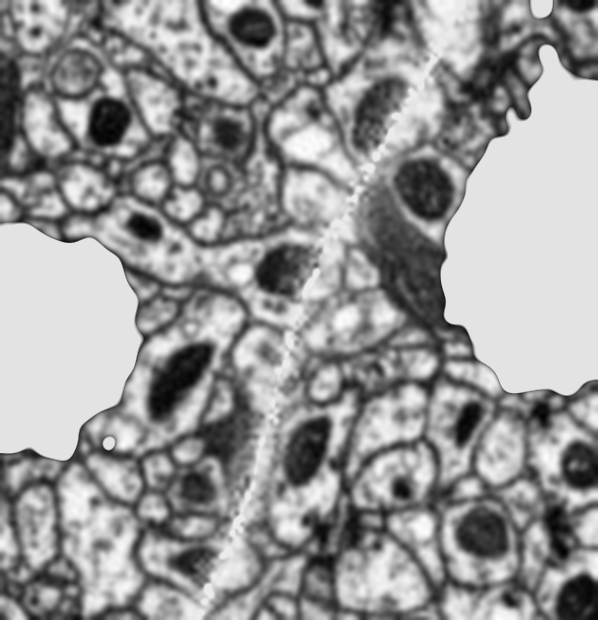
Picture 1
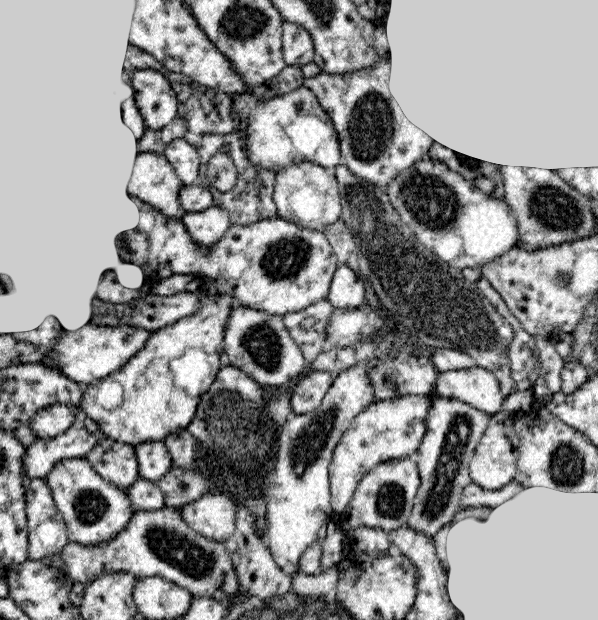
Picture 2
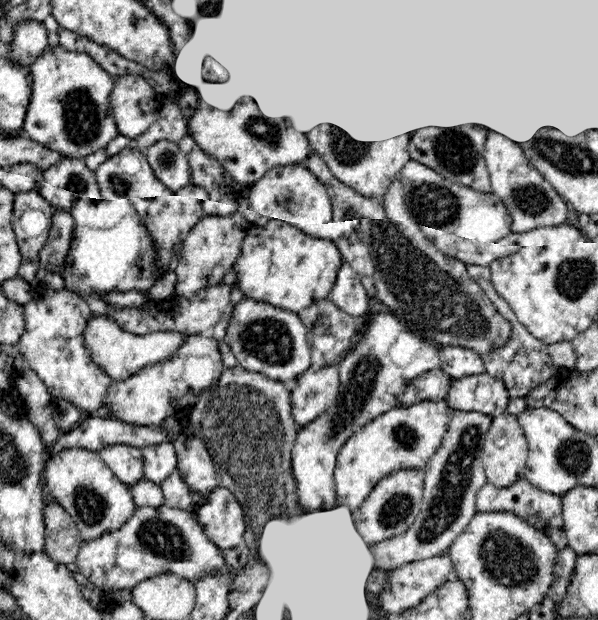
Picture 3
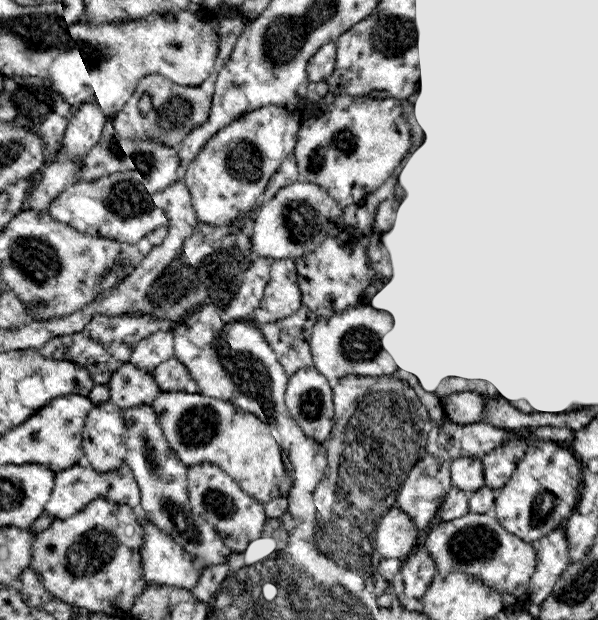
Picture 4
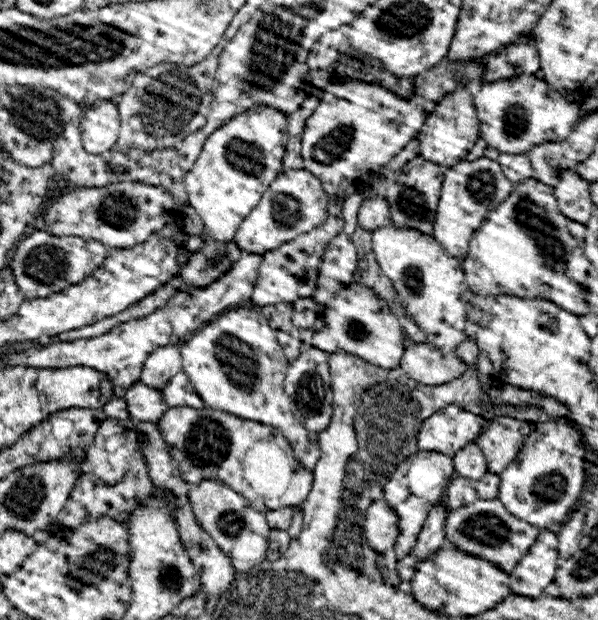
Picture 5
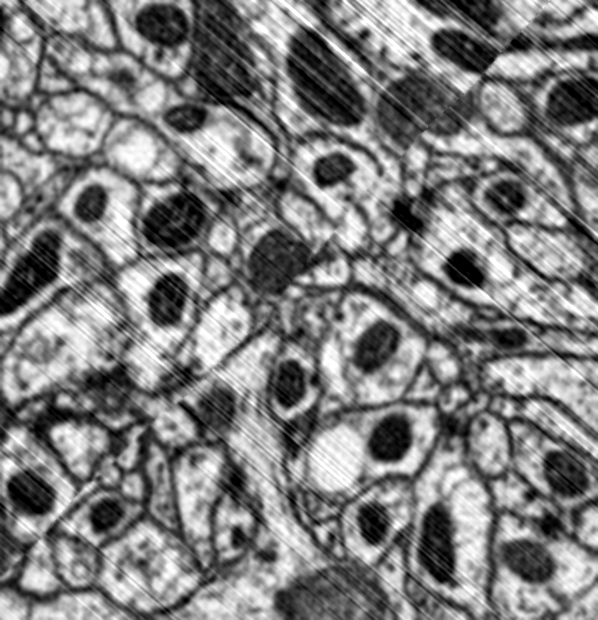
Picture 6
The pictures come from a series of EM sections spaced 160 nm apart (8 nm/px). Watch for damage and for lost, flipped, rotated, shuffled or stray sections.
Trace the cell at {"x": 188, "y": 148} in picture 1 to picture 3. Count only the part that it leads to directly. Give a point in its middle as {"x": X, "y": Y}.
{"x": 169, "y": 163}

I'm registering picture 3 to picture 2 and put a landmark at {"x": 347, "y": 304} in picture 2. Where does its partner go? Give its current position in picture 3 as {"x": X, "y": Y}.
{"x": 361, "y": 306}

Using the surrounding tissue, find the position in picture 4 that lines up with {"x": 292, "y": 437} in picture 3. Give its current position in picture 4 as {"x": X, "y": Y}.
{"x": 325, "y": 447}

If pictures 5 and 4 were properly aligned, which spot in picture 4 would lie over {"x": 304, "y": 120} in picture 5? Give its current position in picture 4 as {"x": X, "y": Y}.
{"x": 310, "y": 132}

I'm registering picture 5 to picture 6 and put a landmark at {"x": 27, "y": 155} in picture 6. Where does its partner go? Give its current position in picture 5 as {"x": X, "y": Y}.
{"x": 560, "y": 144}

